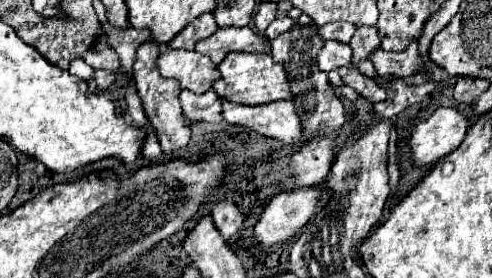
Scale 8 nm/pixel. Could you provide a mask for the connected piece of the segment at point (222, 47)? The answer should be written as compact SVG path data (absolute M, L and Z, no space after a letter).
M221 27L211 37L199 41L195 45L195 51L209 55L219 65L219 61L223 61L223 57L227 57L227 53L233 53L233 51L271 53L271 43L263 35L253 33L249 27L243 27L243 29Z

